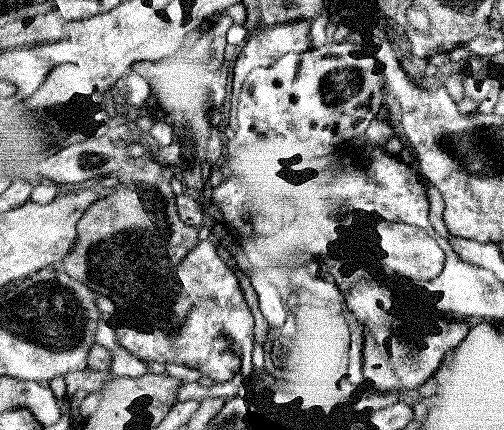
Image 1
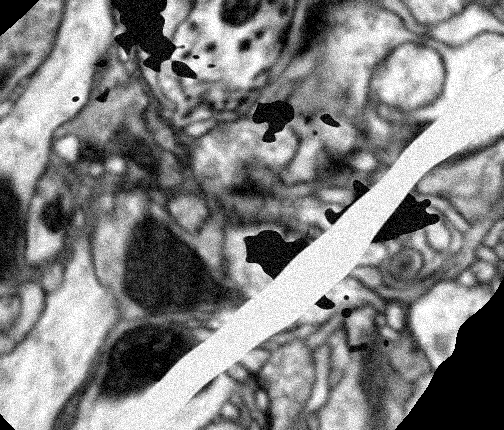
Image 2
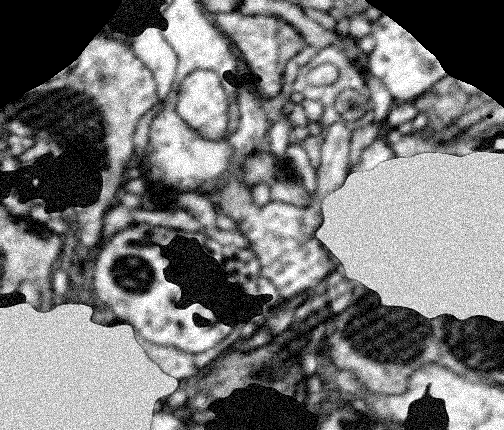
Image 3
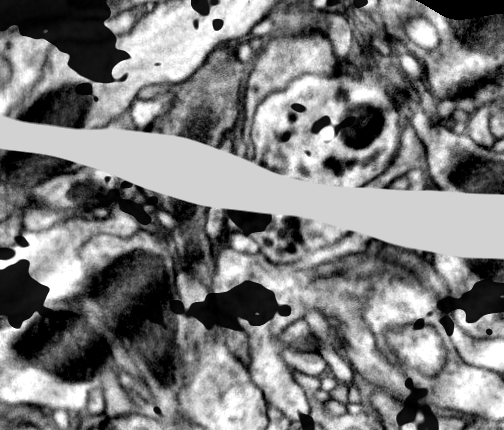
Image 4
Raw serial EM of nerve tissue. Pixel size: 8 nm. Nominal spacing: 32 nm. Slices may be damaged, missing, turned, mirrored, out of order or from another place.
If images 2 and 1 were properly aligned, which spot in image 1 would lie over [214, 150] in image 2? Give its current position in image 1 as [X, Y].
[234, 193]

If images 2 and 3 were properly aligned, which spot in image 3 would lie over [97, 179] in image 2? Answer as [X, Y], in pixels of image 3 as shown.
[324, 383]

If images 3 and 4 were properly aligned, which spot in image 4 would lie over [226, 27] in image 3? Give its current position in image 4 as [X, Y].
[452, 419]

